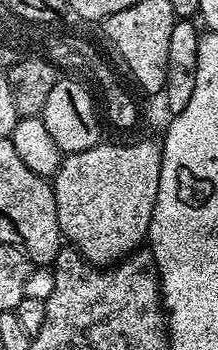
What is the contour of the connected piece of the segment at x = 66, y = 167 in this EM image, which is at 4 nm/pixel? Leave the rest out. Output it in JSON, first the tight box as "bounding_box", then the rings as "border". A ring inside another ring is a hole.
{"bounding_box":[52,141,162,268],"border":[[[159,141],[132,142],[129,146],[115,146],[112,142],[106,142],[86,148],[77,154],[67,155],[56,169],[52,182],[61,235],[67,241],[68,238],[72,241],[69,243],[79,250],[86,261],[101,268],[124,261],[129,254],[141,249],[142,243],[147,239],[154,204],[158,200],[162,149]]]}

